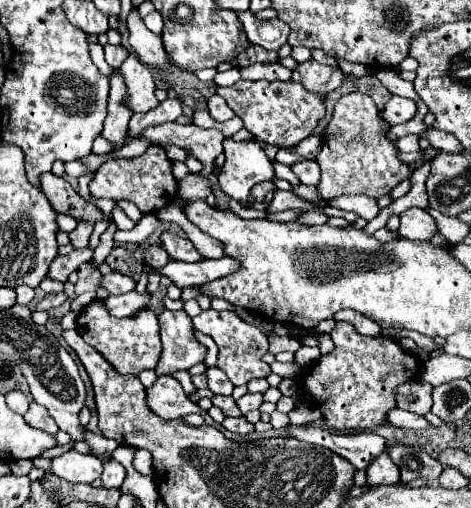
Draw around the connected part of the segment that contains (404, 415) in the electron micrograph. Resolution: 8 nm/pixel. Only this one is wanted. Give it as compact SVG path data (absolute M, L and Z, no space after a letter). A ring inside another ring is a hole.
M400 408L388 410L386 420L388 420L392 426L396 426L396 428L410 428L410 430L422 430L422 428L430 426L430 424L424 420L424 416L418 416L418 414L400 410Z

